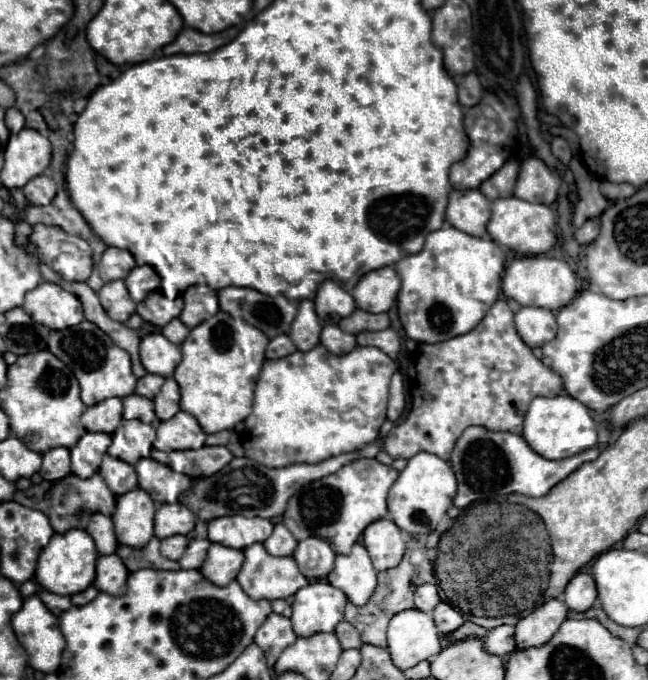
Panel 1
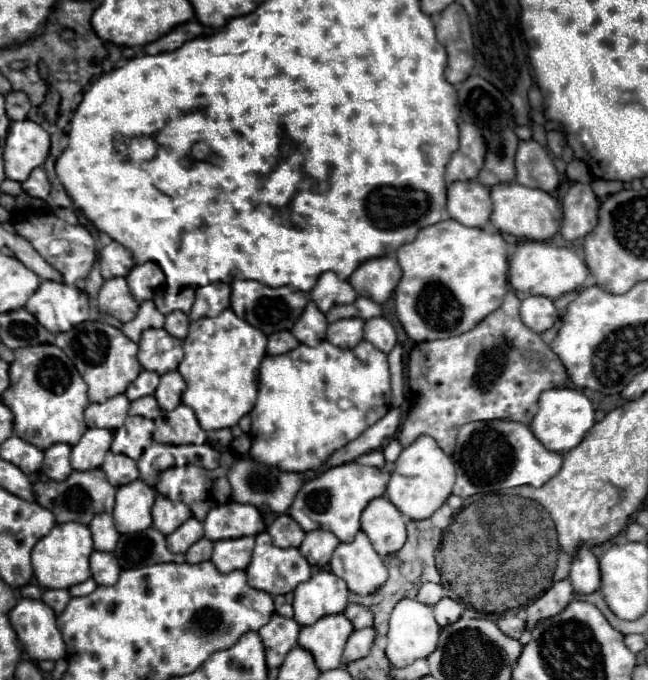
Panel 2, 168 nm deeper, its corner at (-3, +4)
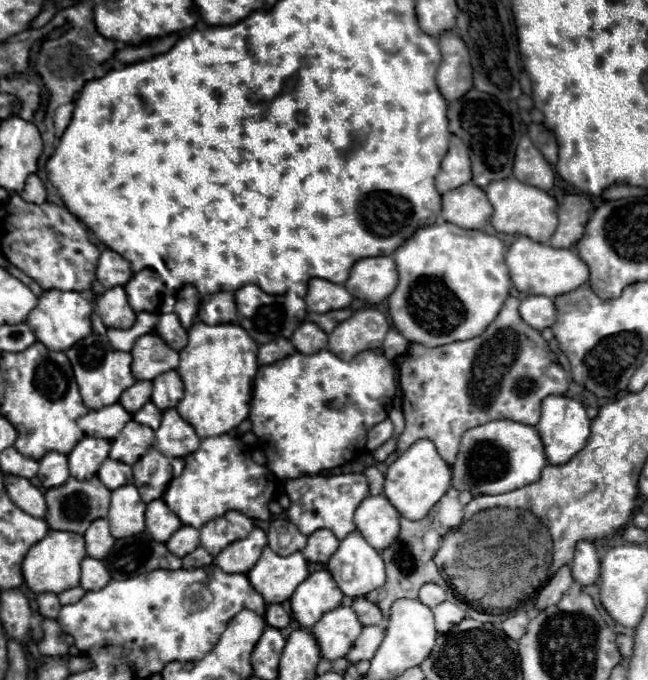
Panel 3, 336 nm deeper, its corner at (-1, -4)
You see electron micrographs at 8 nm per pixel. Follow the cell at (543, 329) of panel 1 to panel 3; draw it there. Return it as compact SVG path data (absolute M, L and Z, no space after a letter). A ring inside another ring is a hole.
M529 295L527 299L521 301L519 315L529 327L543 331L555 323L555 305L549 297Z

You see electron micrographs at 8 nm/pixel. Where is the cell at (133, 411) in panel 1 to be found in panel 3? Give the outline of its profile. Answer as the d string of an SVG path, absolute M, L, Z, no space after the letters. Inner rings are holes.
M149 401L137 413L133 413L133 419L137 423L143 423L143 425L151 427L151 429L157 429L159 427L159 419L161 419L161 411Z

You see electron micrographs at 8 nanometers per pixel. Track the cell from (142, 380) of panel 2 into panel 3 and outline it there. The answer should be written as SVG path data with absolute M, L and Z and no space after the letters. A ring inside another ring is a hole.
M137 381L133 387L123 391L119 403L129 413L135 413L135 411L139 411L139 407L143 407L151 399L151 391L153 391L153 383L151 381Z

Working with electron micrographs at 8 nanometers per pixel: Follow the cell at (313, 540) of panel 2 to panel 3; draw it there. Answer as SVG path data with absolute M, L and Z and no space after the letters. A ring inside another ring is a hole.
M319 529L309 537L307 547L303 549L303 555L309 563L325 565L331 559L331 555L337 551L337 547L339 547L337 537L327 529Z

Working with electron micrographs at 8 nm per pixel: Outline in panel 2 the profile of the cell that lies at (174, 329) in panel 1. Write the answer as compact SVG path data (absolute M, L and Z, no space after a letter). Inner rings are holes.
M173 311L165 317L165 331L169 331L177 339L185 339L189 329L189 317L181 311Z

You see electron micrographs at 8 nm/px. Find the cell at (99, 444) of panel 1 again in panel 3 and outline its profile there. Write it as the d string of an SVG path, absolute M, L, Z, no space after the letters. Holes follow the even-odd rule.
M83 437L75 449L67 455L69 459L69 473L75 479L91 479L97 475L101 463L109 455L109 441L97 437Z

